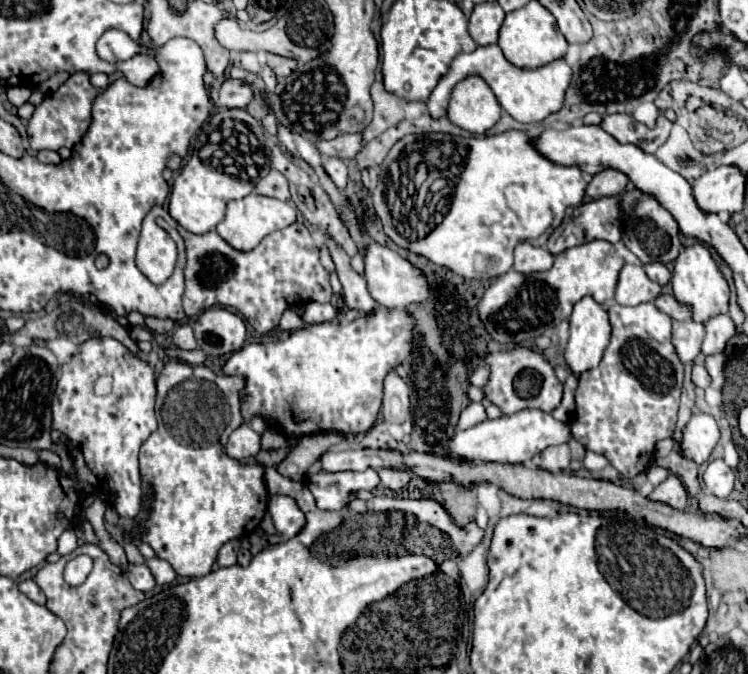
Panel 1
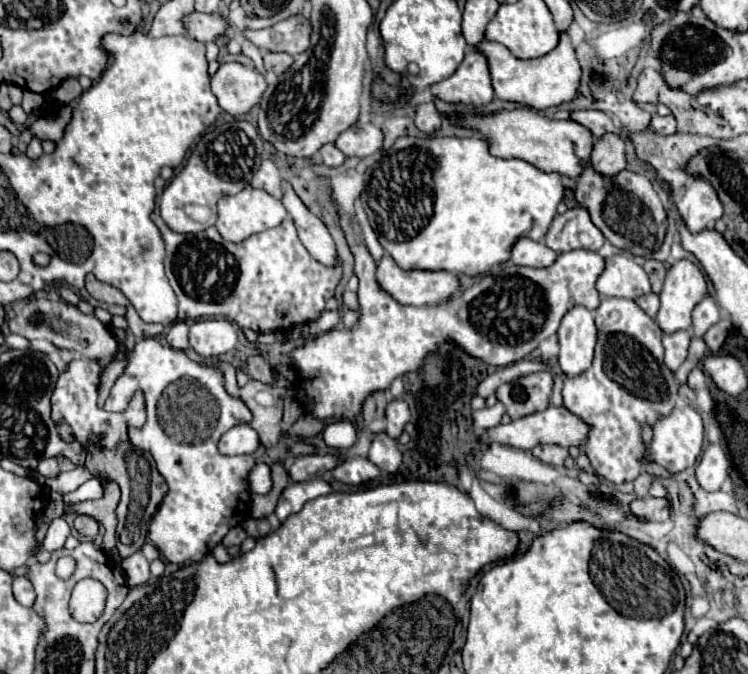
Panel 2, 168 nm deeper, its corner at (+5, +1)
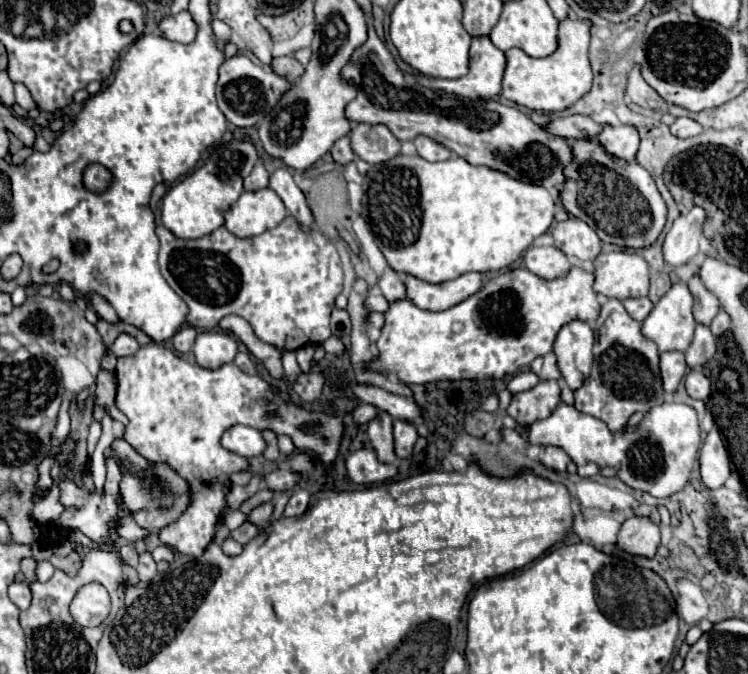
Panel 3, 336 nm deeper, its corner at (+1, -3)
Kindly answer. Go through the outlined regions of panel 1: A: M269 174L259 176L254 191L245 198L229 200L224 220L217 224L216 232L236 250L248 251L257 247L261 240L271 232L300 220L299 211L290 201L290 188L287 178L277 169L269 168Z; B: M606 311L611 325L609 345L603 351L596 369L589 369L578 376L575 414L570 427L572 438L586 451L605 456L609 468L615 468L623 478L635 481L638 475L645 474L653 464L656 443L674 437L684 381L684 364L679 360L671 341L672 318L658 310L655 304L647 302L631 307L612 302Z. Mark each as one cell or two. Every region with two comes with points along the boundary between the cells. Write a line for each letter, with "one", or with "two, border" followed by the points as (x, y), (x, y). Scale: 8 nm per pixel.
A: two, border (253, 192), (271, 196), (289, 201)
B: one

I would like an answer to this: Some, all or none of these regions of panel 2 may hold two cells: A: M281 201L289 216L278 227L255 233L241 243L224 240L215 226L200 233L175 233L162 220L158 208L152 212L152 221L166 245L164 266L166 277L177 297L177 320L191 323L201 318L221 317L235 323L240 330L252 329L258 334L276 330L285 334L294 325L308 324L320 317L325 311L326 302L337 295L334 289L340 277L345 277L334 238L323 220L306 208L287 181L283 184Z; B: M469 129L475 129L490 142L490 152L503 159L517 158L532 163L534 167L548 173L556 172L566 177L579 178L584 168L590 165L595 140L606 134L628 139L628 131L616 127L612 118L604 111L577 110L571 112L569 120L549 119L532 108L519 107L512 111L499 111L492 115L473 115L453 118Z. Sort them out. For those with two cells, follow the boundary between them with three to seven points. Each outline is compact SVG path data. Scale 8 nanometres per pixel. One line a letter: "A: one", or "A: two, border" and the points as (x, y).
A: two, border (289, 216), (292, 219), (300, 242), (310, 254), (326, 266), (339, 264)
B: two, border (571, 117), (573, 120), (583, 124), (595, 139)

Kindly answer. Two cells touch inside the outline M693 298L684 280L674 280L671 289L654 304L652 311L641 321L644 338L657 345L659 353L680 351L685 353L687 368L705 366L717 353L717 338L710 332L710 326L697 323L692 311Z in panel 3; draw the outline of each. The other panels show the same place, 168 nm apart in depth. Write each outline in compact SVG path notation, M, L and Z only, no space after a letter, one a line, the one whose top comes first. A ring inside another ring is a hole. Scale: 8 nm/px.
M674 280L671 289L654 304L652 311L649 312L646 319L641 321L642 335L657 345L659 353L667 351L685 353L693 341L697 324L693 316L692 306L692 294L688 290L685 281L681 280L681 283L678 283L677 280Z
M696 324L693 341L685 352L687 368L705 366L717 353L717 338L710 332L710 326Z

